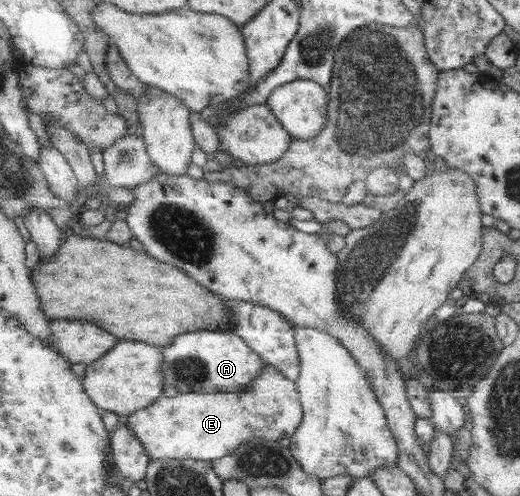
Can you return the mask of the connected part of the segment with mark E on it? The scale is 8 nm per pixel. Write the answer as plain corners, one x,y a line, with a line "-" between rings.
267,364
263,375
246,390
233,394
217,393
203,394
197,392
179,393
174,397
163,396
150,408
140,410
126,418
134,433
144,442
151,458
161,460
165,458
181,458
193,460
214,461
231,456
238,446
254,438
271,439
291,438
298,432
306,417
306,410
302,401
302,392
298,383
273,365

